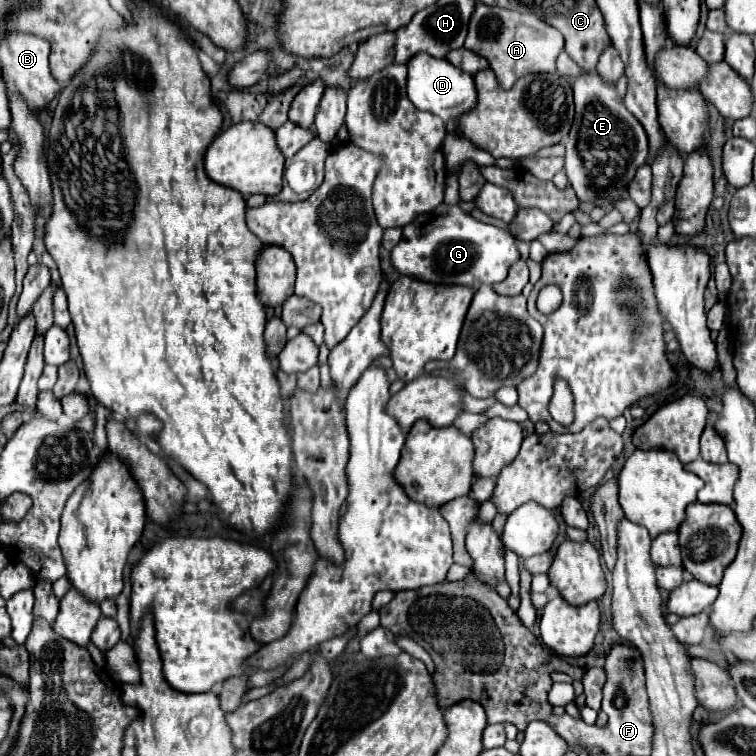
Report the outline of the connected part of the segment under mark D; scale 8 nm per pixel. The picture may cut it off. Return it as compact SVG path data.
M417 54L407 62L407 96L415 108L439 116L445 124L459 122L459 118L477 108L477 88L473 76L455 68L445 58L437 60L429 54Z

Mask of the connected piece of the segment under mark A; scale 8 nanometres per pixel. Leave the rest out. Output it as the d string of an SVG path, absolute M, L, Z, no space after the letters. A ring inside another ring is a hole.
M481 2L475 4L475 12L469 20L469 34L465 38L465 48L487 58L491 70L497 74L497 80L505 90L513 88L517 78L525 74L555 72L555 62L563 50L563 44L565 40L561 32L531 12L513 12L501 6L485 6Z

